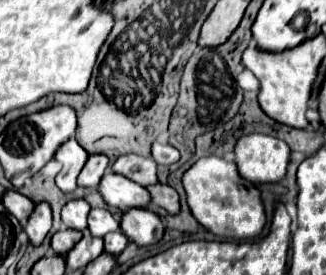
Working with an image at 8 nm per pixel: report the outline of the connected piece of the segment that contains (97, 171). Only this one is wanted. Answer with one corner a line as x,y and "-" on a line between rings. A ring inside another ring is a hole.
89,155
87,165
83,167
83,171
77,177
77,185
79,187
97,187
101,177
105,175
109,167
109,159
105,155

